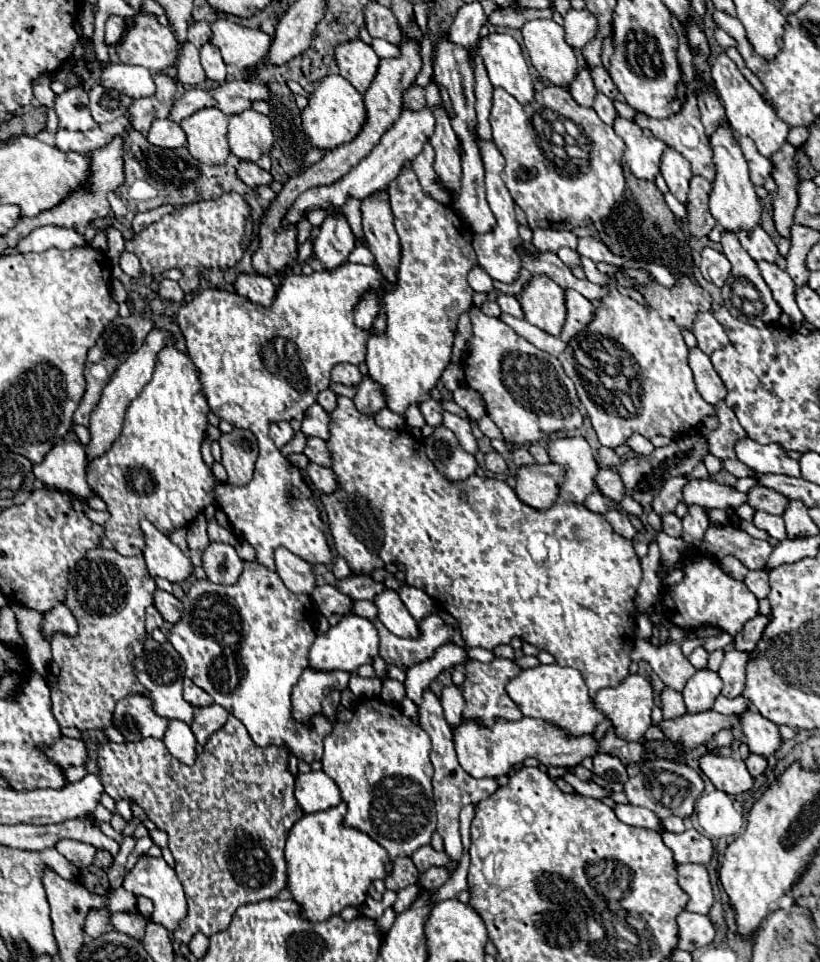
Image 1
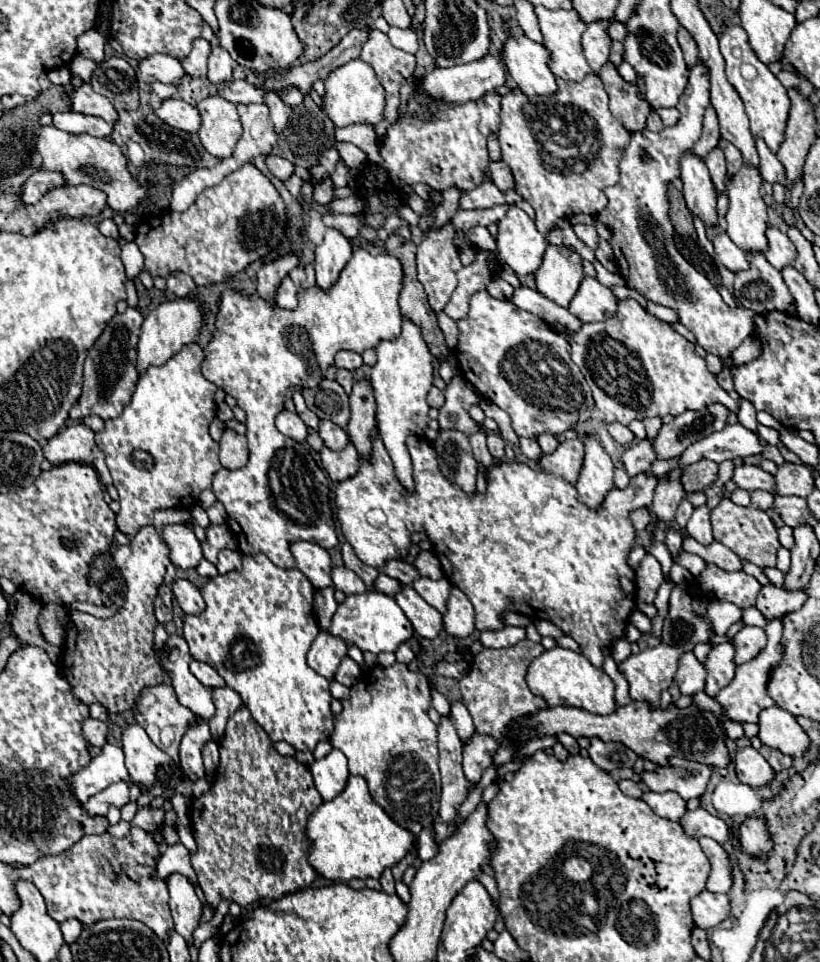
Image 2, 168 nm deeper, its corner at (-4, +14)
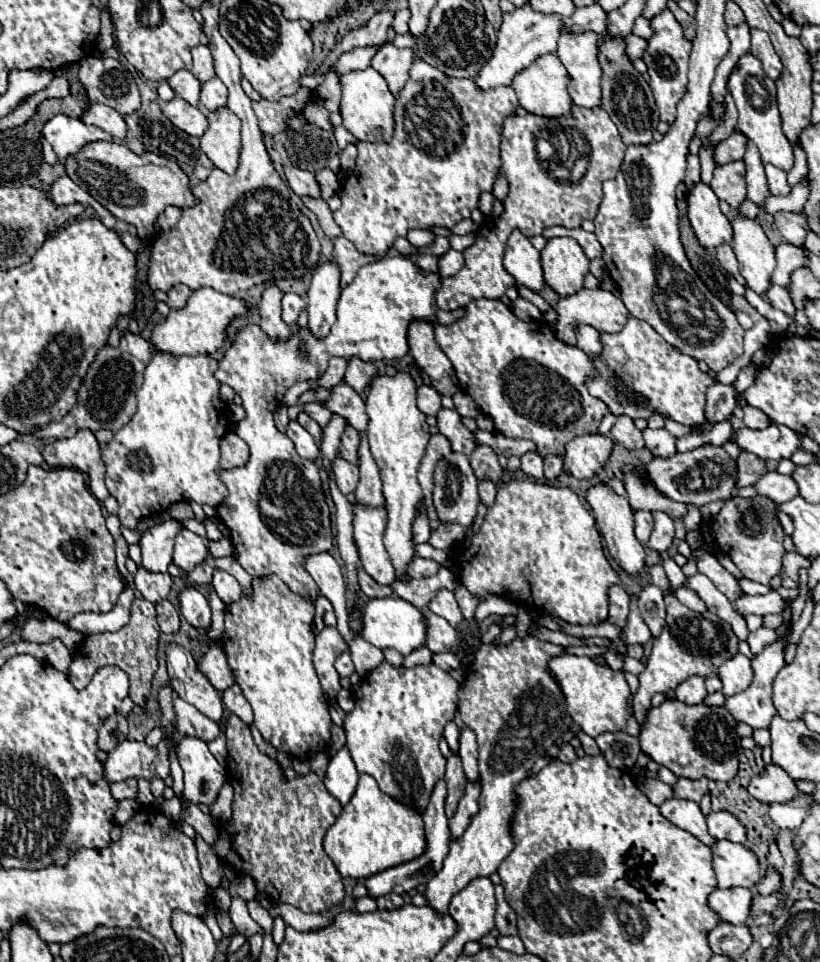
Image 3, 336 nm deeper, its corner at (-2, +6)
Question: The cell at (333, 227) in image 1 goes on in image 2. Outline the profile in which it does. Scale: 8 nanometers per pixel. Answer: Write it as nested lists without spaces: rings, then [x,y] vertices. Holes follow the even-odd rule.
[[[327,229],[323,243],[315,249],[315,275],[317,275],[317,287],[327,291],[333,287],[333,283],[339,279],[339,273],[351,259],[351,245],[347,237],[343,237],[335,229]]]

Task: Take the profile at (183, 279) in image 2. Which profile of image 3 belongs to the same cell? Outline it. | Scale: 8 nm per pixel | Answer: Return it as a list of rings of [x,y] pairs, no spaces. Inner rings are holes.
[[[175,285],[175,287],[167,293],[167,305],[169,305],[171,309],[181,309],[181,307],[187,303],[189,295],[191,295],[191,289],[189,289],[187,285]]]

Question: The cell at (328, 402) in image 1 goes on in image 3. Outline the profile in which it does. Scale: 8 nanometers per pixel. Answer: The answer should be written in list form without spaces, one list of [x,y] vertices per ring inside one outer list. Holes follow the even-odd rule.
[[[351,359],[349,367],[345,371],[345,383],[353,391],[363,393],[367,389],[367,385],[371,383],[371,379],[375,377],[375,373],[377,373],[377,367],[373,363],[365,363],[361,359]]]

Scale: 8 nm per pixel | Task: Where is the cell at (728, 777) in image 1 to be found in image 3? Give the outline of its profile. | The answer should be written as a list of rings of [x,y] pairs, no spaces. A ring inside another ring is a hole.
[[[765,765],[763,773],[755,773],[747,791],[761,803],[787,803],[797,795],[793,779],[779,765]]]

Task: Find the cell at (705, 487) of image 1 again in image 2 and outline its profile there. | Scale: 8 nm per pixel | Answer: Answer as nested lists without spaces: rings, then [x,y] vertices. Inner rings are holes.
[[[741,465],[741,467],[737,467],[735,473],[733,473],[733,481],[737,483],[737,487],[747,489],[747,491],[763,489],[763,491],[769,491],[769,493],[777,495],[773,475],[763,471],[759,465]]]

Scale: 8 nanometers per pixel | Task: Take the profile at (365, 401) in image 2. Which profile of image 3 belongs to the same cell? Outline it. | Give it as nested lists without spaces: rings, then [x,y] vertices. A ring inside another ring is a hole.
[[[361,433],[361,445],[359,445],[359,485],[355,491],[355,501],[367,503],[373,507],[379,507],[385,503],[383,489],[381,489],[381,475],[377,469],[377,463],[373,461],[373,455],[369,453],[369,443],[365,441],[365,433]]]

